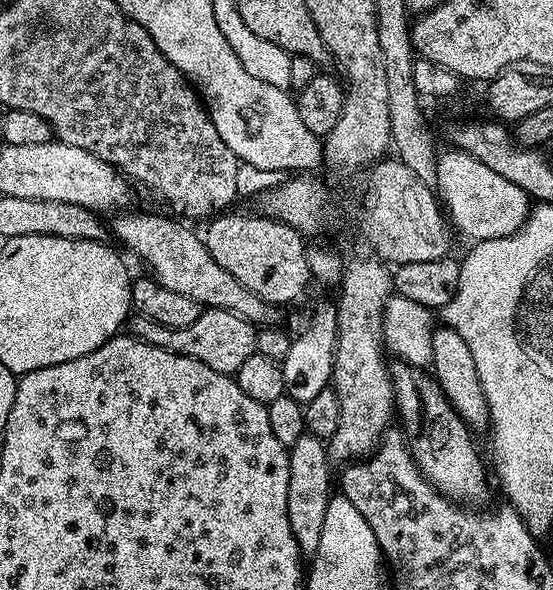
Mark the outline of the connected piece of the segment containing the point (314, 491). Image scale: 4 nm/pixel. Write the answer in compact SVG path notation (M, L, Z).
M305 434L293 442L293 446L288 451L289 458L289 498L287 499L287 509L289 510L289 530L293 530L293 538L297 540L297 546L304 557L314 556L318 544L321 543L321 529L325 527L325 510L329 506L333 495L333 476L331 480L332 461L329 459L329 448L324 441L315 436Z

